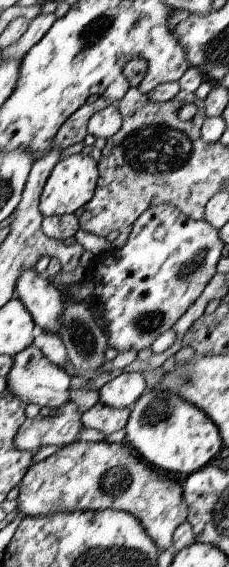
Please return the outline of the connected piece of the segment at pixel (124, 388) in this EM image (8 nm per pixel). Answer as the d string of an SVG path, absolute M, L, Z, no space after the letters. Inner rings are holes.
M122 372L98 390L99 401L113 408L131 408L147 388L142 373Z

